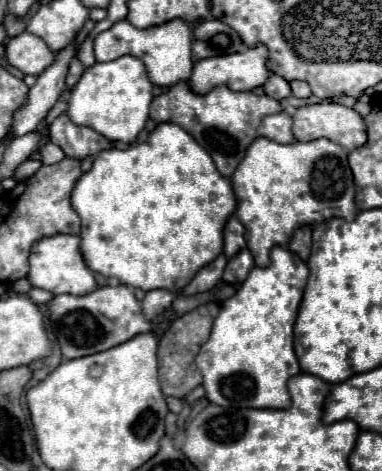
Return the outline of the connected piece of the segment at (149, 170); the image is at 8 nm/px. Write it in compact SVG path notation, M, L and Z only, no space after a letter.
M158 124L156 130L150 132L148 140L136 146L128 146L126 150L118 150L118 148L110 148L110 150L102 150L92 168L82 174L82 178L76 182L74 192L72 192L72 208L78 212L80 220L82 220L82 230L80 230L80 252L84 256L84 262L90 270L100 272L106 278L116 278L120 284L132 286L132 288L140 288L144 292L148 290L156 290L156 288L166 288L174 294L178 294L182 288L186 288L192 278L196 276L196 272L204 266L208 266L210 262L216 260L216 256L222 252L222 228L228 220L230 214L234 214L236 210L236 200L234 200L234 192L232 186L226 182L224 176L218 174L218 170L214 168L212 158L208 156L208 152L182 128L178 128L178 124Z

